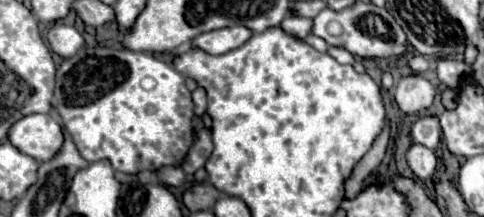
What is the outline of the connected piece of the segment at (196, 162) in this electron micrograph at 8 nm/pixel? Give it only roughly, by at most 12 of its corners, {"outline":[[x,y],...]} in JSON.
{"outline":[[208,128],[196,134],[192,150],[182,162],[186,174],[194,174],[212,154]]}

